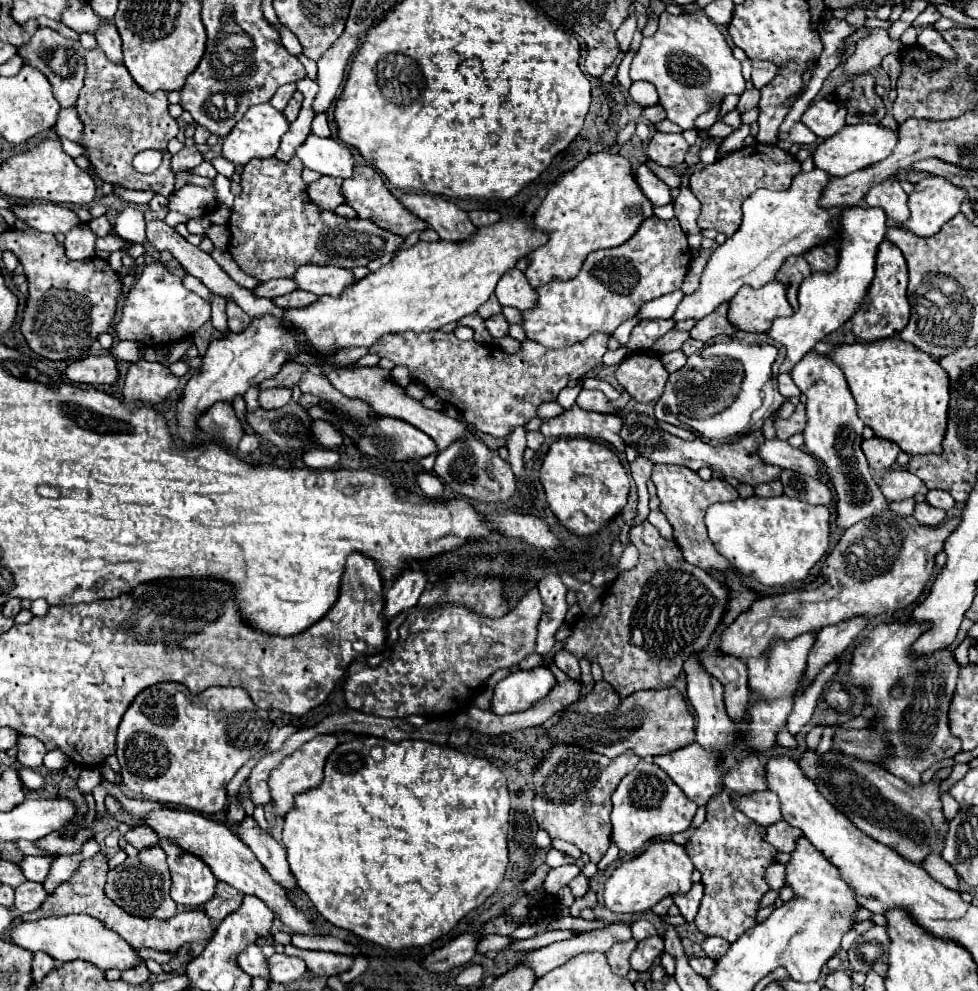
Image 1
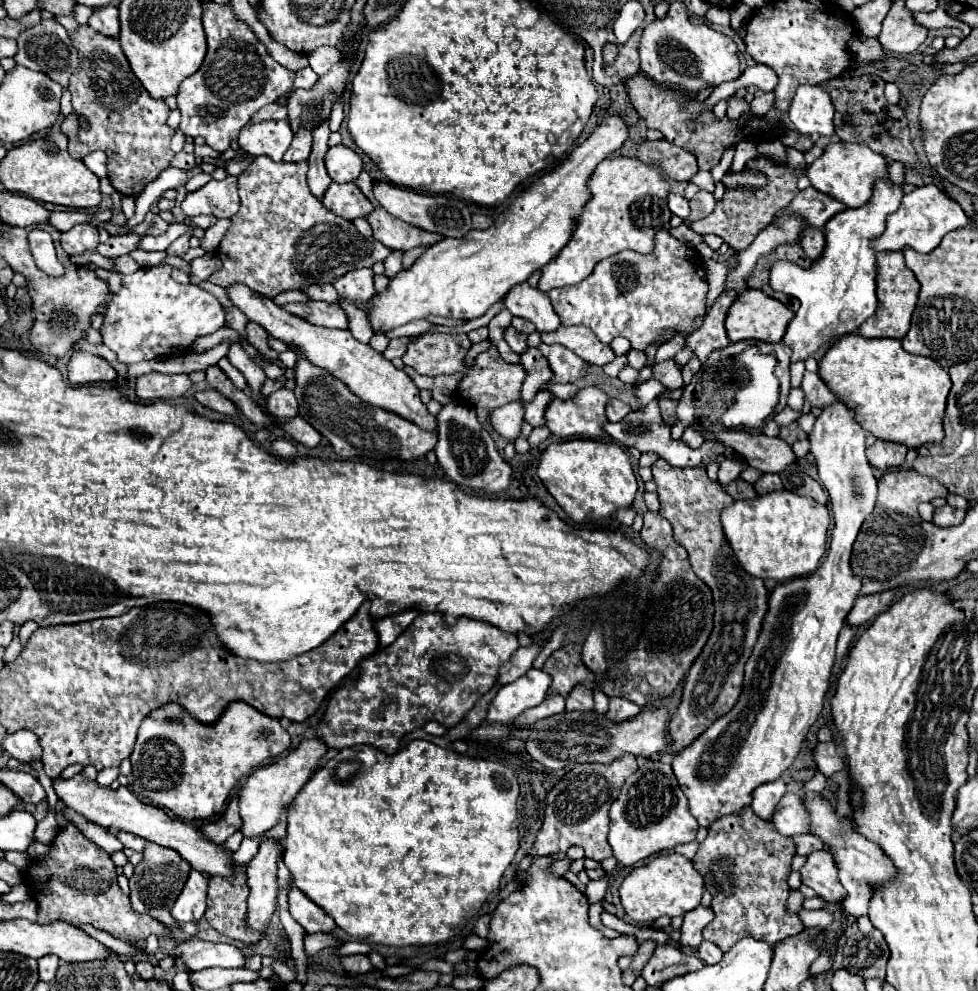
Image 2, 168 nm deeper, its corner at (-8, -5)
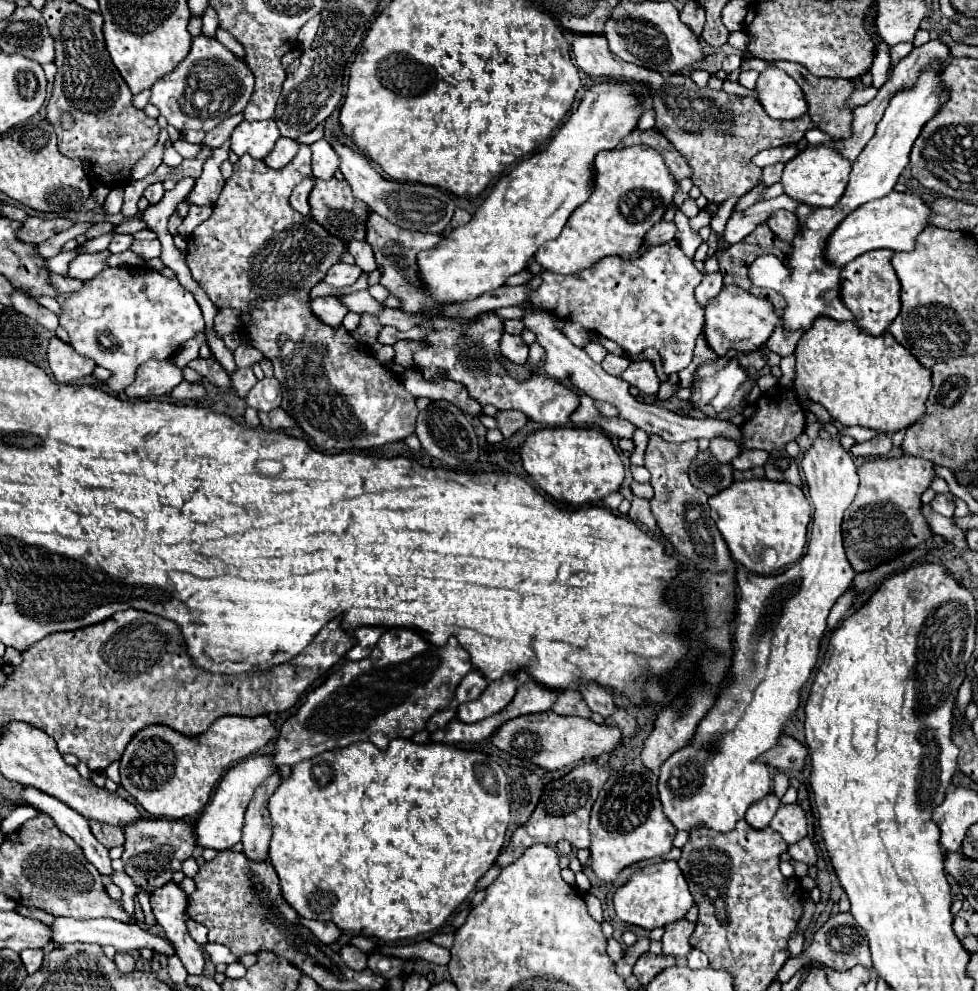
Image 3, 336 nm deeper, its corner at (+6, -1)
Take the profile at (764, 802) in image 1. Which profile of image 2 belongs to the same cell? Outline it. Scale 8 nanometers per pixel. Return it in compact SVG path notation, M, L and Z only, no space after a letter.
M786 793L774 811L772 823L786 837L808 833L808 819L804 817L804 805L800 795Z

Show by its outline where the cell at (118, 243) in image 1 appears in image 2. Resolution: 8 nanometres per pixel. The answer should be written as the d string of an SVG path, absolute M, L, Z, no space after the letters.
M144 235L144 237L140 239L138 249L146 249L146 251L162 251L162 249L166 249L174 239L176 239L176 237L164 237L164 235L154 237L154 235Z

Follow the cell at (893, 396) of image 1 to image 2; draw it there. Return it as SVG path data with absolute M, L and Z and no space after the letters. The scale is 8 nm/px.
M846 335L838 339L818 369L830 391L858 413L858 421L868 433L882 441L920 449L926 443L944 439L944 411L950 393L948 371L934 359L904 351L898 339L864 339Z

